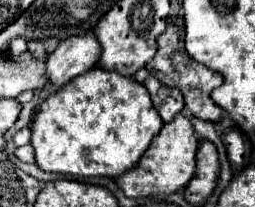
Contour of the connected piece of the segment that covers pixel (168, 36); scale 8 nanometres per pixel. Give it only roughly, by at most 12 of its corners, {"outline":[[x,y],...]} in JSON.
{"outline":[[168,21],[146,65],[162,85],[180,89],[204,121],[224,111],[210,93],[222,75],[184,49],[184,29]]}

